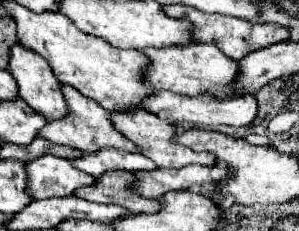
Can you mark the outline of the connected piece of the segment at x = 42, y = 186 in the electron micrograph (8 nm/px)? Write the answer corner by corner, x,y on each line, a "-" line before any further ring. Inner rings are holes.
49,154
27,162
27,174
29,194
37,200
73,196
77,188
93,186
97,182
93,176
77,170
69,160
53,158

